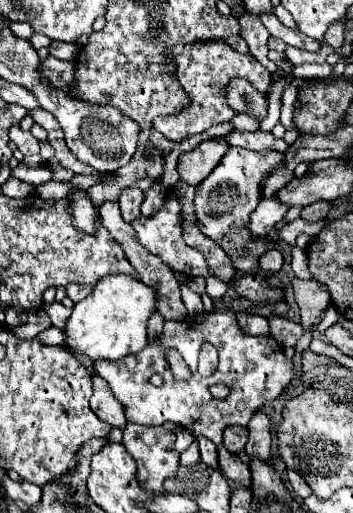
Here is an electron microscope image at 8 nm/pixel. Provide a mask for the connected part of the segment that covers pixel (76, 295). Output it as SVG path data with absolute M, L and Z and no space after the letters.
M70 283L70 285L66 287L66 293L68 293L68 297L70 297L74 303L78 303L78 301L86 299L86 297L92 293L92 289L90 289L90 287L80 287L80 285L76 285L76 283Z

